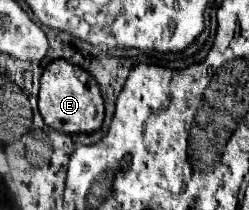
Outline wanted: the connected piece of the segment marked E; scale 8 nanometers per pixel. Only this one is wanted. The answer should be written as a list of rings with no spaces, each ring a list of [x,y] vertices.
[[[62,58],[48,62],[42,72],[38,108],[44,122],[64,134],[96,132],[104,120],[104,100],[96,78],[80,66],[74,66]]]

